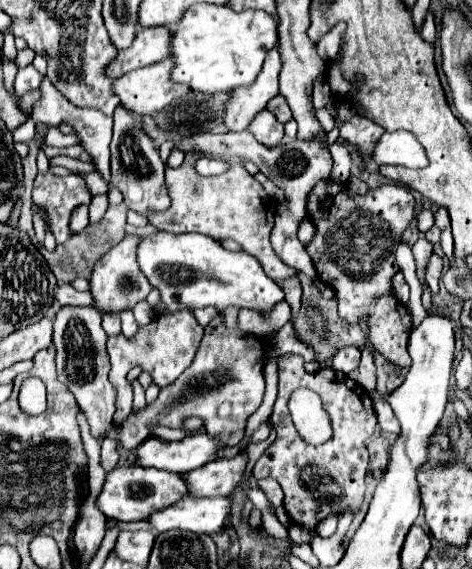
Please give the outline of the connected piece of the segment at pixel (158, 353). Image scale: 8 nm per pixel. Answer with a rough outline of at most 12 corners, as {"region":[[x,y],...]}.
{"region":[[193,312],[161,314],[107,340],[115,422],[132,411],[127,372],[159,388],[193,362],[203,326]]}

